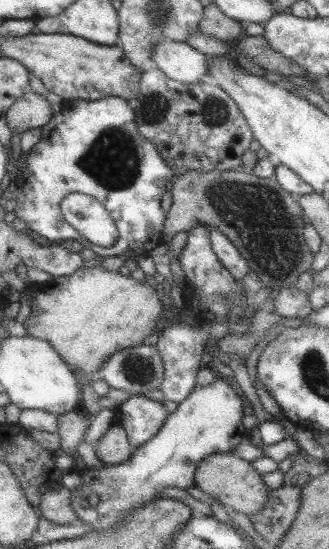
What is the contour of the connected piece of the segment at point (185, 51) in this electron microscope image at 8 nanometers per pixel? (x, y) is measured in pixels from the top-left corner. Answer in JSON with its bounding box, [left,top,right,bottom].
[151,40,207,85]

